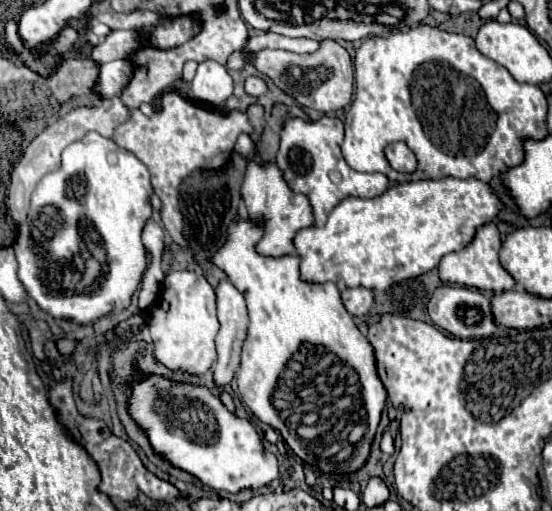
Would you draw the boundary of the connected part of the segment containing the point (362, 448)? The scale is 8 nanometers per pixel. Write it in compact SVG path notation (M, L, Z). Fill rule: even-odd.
M237 218L231 222L227 246L211 258L247 300L249 334L243 344L241 368L235 376L239 396L255 418L275 428L289 450L305 464L329 474L353 474L369 460L387 402L387 390L377 374L373 346L355 326L333 282L303 282L299 278L299 256L259 258L255 254L257 240L259 226ZM299 422L321 426L321 442L315 444L313 440L311 452L303 450L299 438L295 438ZM359 424L365 424L365 434L357 442L349 442L349 432Z

